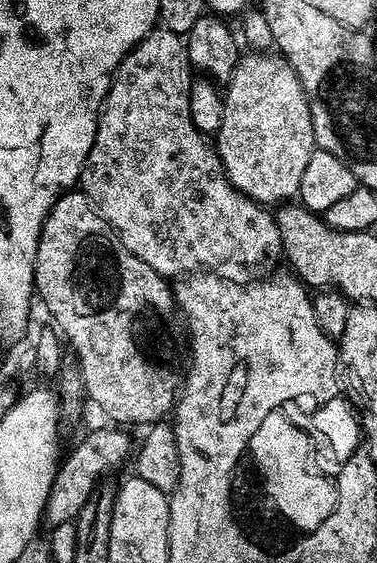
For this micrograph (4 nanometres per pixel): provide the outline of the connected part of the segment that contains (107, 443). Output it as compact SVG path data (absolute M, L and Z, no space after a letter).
M107 426L111 428L95 428L71 453L62 457L61 463L55 469L55 477L51 483L51 493L47 499L47 506L45 509L45 520L48 525L54 526L63 521L74 521L75 517L78 516L81 506L90 498L92 492L99 487L101 481L110 472L115 472L123 463L128 463L129 457L133 452L133 442L131 446L131 440L126 436L124 429L119 426Z

